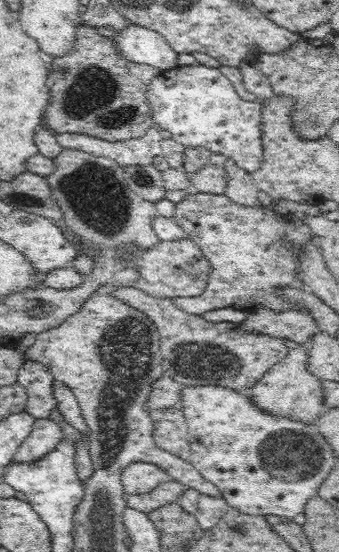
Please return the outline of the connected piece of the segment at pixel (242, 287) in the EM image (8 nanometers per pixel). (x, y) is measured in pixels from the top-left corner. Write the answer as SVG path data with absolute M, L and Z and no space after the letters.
M193 192L182 202L175 204L174 222L186 233L187 239L194 242L198 252L210 266L206 274L205 290L195 297L177 297L173 302L189 314L201 314L215 308L233 307L245 312L257 312L262 309L271 309L275 313L281 311L308 312L308 306L296 302L296 299L283 295L285 288L304 289L307 286L299 278L300 260L305 254L305 245L318 245L317 237L310 227L305 224L307 217L319 216L319 206L313 203L289 201L288 199L273 199L273 206L257 207L243 206L233 202L225 194L204 194Z

